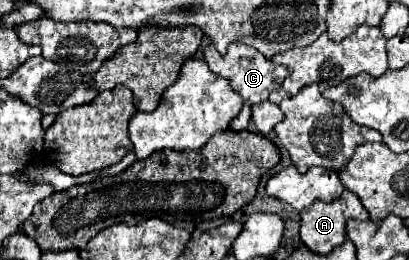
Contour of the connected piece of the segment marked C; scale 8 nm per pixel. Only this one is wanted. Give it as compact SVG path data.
M237 42L237 44L231 44L225 56L221 56L221 54L215 50L215 46L209 44L207 50L205 50L205 62L209 64L209 68L211 68L215 74L227 78L227 80L231 82L231 88L243 98L243 102L245 102L245 104L251 104L251 106L257 104L257 102L267 100L273 90L279 90L279 88L281 88L283 78L288 76L288 69L285 66L279 66L279 64L275 64L275 62L263 58L263 54L259 54L255 48L243 46L243 44L239 44L239 42Z

